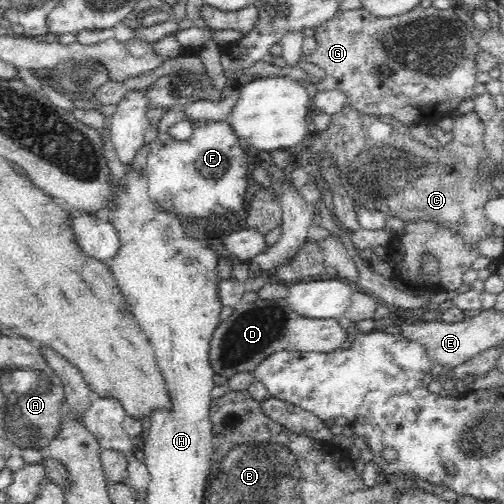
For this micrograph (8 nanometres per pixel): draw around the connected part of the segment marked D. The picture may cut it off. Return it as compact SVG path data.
M284 299L263 300L256 302L241 301L239 306L215 329L210 340L209 360L216 375L227 379L238 372L250 372L256 369L268 356L278 351L298 351L331 354L330 352L341 348L346 339L351 339L348 332L340 326L336 319L306 319L298 315Z

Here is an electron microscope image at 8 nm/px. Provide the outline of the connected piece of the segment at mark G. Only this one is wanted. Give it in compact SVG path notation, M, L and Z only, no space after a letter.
M418 5L411 11L390 18L378 18L362 7L356 10L340 10L334 14L334 18L326 20L322 24L315 25L313 29L315 30L313 36L317 47L311 54L304 53L301 58L303 58L304 62L316 64L316 66L319 66L326 72L326 78L324 80L315 81L315 90L340 89L341 92L346 92L350 98L349 104L346 106L350 106L362 114L379 117L393 116L399 121L402 121L406 126L411 126L412 124L428 125L430 123L436 123L444 116L450 116L456 112L463 101L469 98L473 99L476 96L473 88L477 84L476 74L478 74L475 67L475 56L479 51L477 37L471 28L470 22L462 13L452 8L438 9L433 6L424 8Z

